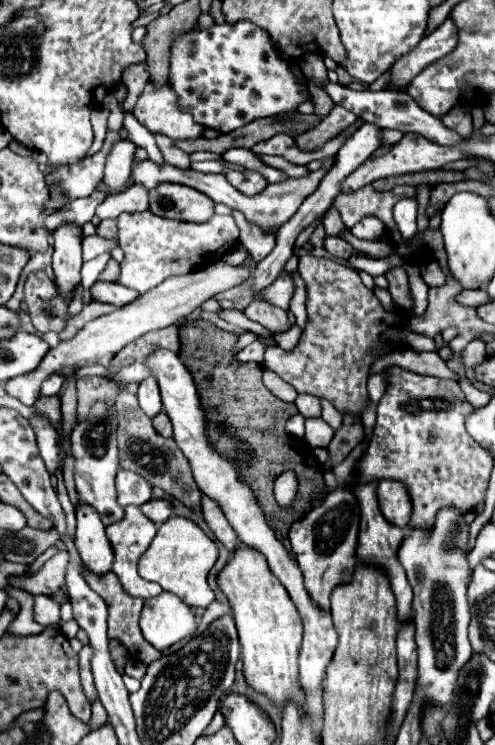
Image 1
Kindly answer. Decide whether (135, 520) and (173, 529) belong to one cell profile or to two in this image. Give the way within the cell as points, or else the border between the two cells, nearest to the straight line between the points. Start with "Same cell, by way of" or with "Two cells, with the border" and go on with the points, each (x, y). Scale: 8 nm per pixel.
Two cells, with the border (158, 526), (154, 540), (152, 540), (150, 547), (140, 558), (138, 570), (144, 580), (157, 582), (162, 586), (163, 591)

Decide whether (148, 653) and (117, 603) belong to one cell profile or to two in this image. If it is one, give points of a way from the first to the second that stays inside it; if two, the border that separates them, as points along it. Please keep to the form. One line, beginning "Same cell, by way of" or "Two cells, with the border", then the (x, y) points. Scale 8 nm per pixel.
Same cell, by way of (132, 625)

